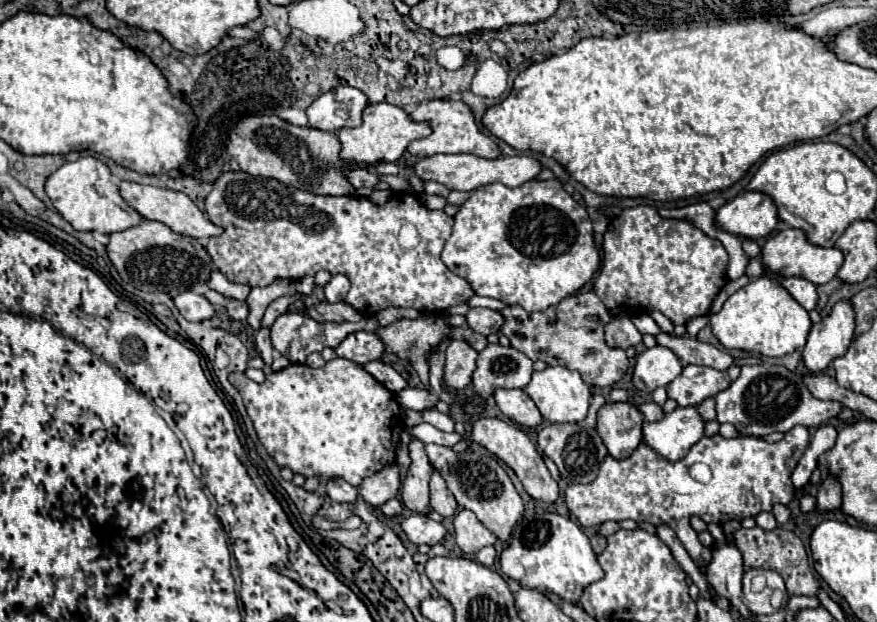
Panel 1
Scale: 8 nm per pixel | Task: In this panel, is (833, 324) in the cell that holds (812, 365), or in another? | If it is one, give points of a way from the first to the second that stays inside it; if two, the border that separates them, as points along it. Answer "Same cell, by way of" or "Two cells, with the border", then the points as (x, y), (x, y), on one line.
Same cell, by way of (811, 361)

